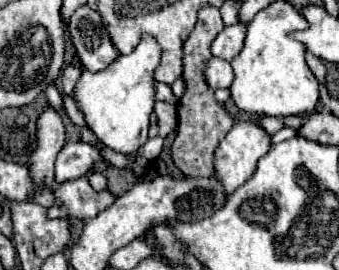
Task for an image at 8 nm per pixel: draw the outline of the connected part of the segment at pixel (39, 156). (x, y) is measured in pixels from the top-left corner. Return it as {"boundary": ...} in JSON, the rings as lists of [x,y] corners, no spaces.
{"boundary":[[[45,109],[37,119],[37,149],[29,157],[31,177],[37,185],[53,183],[55,157],[65,145],[63,117],[55,109]]]}

